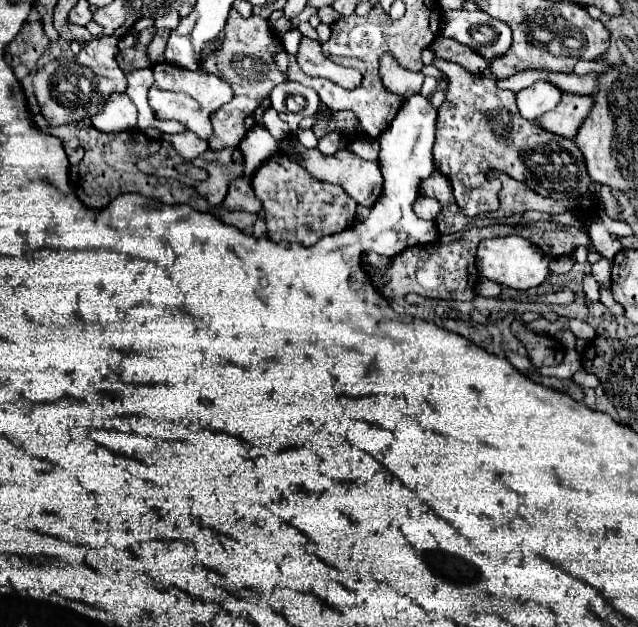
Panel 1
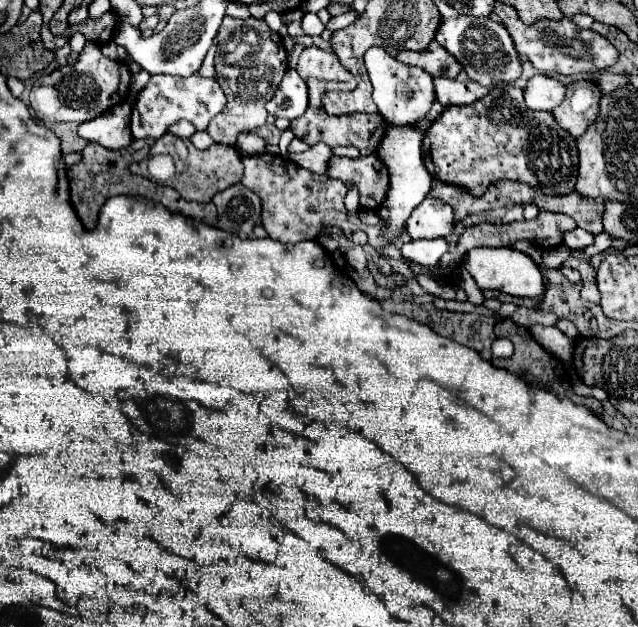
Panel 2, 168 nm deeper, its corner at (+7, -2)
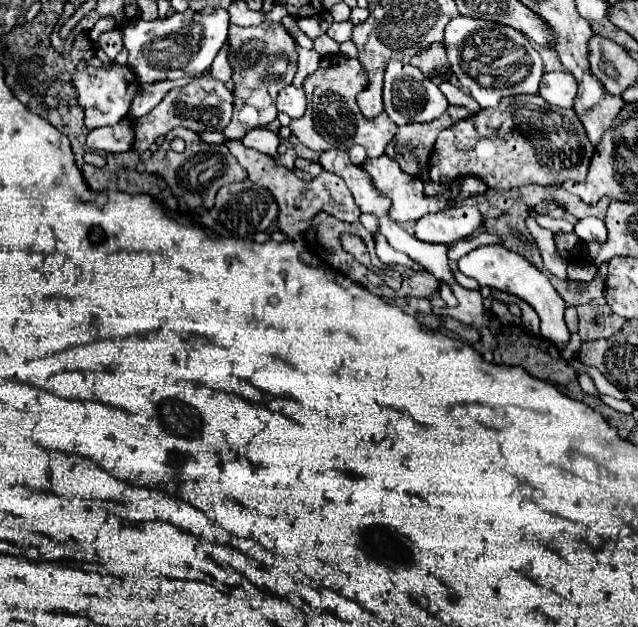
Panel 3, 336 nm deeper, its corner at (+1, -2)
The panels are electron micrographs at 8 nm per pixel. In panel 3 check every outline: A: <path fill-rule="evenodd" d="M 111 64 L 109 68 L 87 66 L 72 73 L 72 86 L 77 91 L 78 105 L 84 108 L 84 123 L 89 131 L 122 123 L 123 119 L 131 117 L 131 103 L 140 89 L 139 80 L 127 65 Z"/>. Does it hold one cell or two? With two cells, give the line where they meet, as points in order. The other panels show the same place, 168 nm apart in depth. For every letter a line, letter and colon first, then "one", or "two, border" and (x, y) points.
A: one

